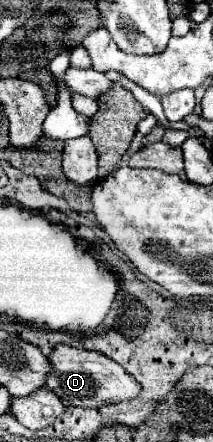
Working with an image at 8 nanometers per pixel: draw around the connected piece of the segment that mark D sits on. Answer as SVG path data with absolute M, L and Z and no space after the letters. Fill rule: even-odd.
M56 345L48 355L52 371L48 373L46 387L54 391L66 405L76 407L100 407L104 403L118 403L124 399L132 399L140 393L140 385L132 375L128 375L118 363L108 359L102 353L76 349L70 345Z

